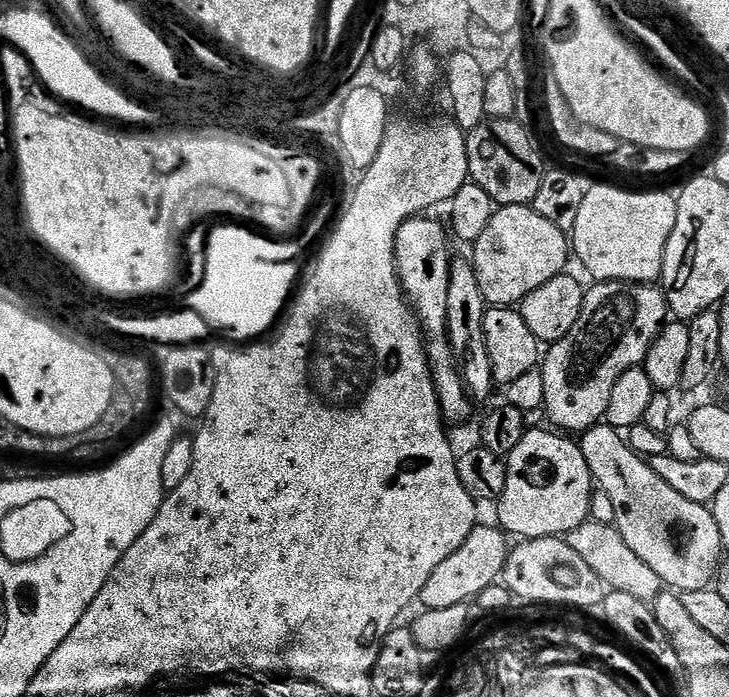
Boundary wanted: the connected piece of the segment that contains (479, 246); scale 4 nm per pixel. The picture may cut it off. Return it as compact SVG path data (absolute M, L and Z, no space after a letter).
M506 205L493 211L486 230L471 245L470 263L476 268L478 286L482 286L488 306L516 306L538 286L561 275L570 260L570 240L554 222L542 218L529 205Z

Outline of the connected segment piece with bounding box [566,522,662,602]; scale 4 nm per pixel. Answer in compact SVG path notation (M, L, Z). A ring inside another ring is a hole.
M586 522L568 533L566 539L575 552L582 554L586 566L590 566L590 570L594 570L601 585L607 586L611 591L634 594L634 598L649 602L660 595L662 583L658 574L631 552L630 547L623 541L615 526Z

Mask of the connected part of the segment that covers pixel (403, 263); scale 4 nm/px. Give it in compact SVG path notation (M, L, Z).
M421 214L405 220L396 235L396 267L404 296L412 305L423 331L443 333L446 328L446 290L448 289L449 233L436 220Z

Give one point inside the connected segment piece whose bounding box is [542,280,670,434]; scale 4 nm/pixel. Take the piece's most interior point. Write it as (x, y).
(619, 322)

